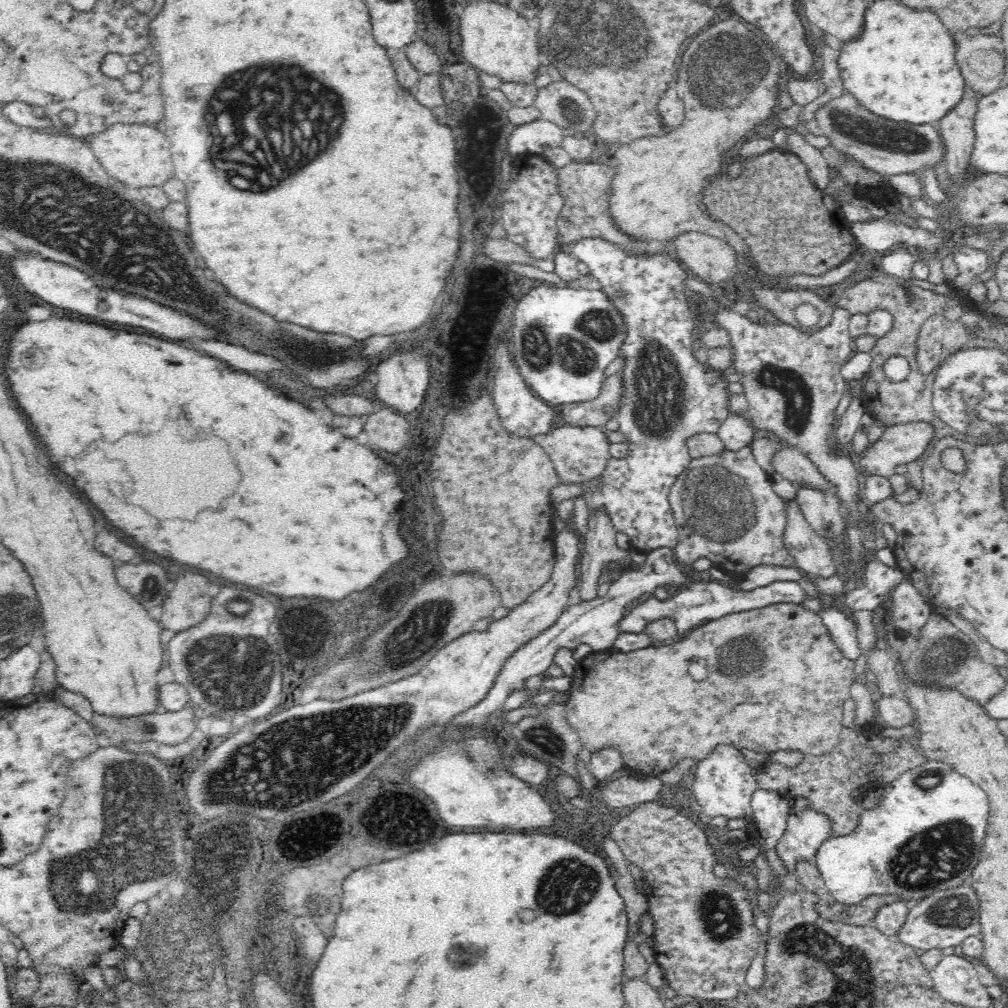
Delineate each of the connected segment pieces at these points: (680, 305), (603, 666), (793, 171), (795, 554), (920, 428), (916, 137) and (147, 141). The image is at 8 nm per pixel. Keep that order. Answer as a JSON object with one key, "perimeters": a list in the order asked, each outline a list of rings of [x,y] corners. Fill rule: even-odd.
{"perimeters":[[[[580,237],[567,248],[571,255],[588,265],[589,272],[601,284],[612,303],[625,318],[626,338],[619,356],[624,357],[621,370],[624,381],[624,404],[615,419],[619,430],[628,438],[629,453],[622,459],[611,458],[605,468],[602,486],[584,488],[583,498],[588,510],[600,505],[609,510],[617,532],[630,537],[630,548],[641,555],[658,548],[674,549],[678,544],[679,529],[670,506],[669,492],[676,477],[691,461],[685,440],[693,434],[716,433],[722,421],[730,414],[728,380],[724,373],[708,368],[694,356],[694,330],[702,326],[702,318],[691,311],[686,297],[686,278],[692,276],[667,251],[660,253],[630,253],[624,247],[600,237]]],[[[781,602],[749,611],[731,612],[720,618],[709,620],[696,626],[689,636],[673,642],[662,642],[648,648],[625,653],[614,650],[592,650],[592,654],[582,658],[574,667],[573,674],[569,678],[570,686],[566,690],[570,694],[570,698],[566,700],[565,705],[568,722],[578,731],[581,743],[591,755],[600,750],[606,750],[606,748],[613,748],[622,757],[626,771],[634,770],[634,772],[648,774],[657,779],[659,774],[670,770],[683,758],[690,757],[696,762],[701,761],[720,743],[732,743],[738,749],[746,747],[768,754],[778,749],[796,750],[805,755],[821,755],[830,752],[839,741],[843,729],[844,700],[850,698],[852,672],[856,674],[854,660],[847,658],[838,649],[818,613],[804,608],[802,604]],[[690,664],[706,664],[706,676],[702,676],[702,680],[694,680],[694,676],[690,674]]],[[[777,148],[775,150],[768,150],[764,154],[756,154],[756,156],[742,156],[738,154],[735,159],[736,162],[740,162],[740,168],[745,172],[740,172],[738,178],[728,178],[727,167],[729,165],[724,163],[722,171],[717,175],[708,178],[705,184],[705,188],[701,194],[701,200],[703,208],[707,208],[709,214],[714,214],[717,220],[721,220],[722,224],[730,227],[736,234],[738,234],[744,240],[744,243],[748,245],[754,261],[757,263],[762,276],[777,277],[779,276],[796,276],[796,274],[805,274],[806,276],[818,277],[824,276],[826,272],[840,266],[844,261],[852,258],[855,252],[855,246],[857,245],[856,237],[852,234],[850,223],[846,220],[841,210],[841,206],[835,203],[830,195],[826,195],[820,189],[816,189],[810,181],[808,181],[808,171],[806,166],[800,162],[798,156],[791,151],[781,150]]],[[[795,499],[787,502],[789,524],[785,533],[785,546],[795,560],[795,567],[811,577],[830,578],[836,574],[836,564],[830,548],[823,537],[820,537],[802,514]]],[[[904,421],[903,423],[896,423],[892,426],[886,427],[886,430],[880,436],[880,440],[869,446],[868,450],[864,452],[862,460],[858,462],[859,470],[868,471],[870,474],[877,474],[888,478],[894,474],[894,468],[898,464],[912,465],[919,459],[919,456],[928,452],[930,442],[936,427],[932,421]]],[[[846,92],[838,98],[832,98],[826,106],[818,106],[814,112],[814,120],[832,148],[883,176],[910,173],[919,175],[943,161],[943,146],[935,124],[912,125],[878,118],[860,107],[854,97]]],[[[118,122],[109,125],[102,132],[88,138],[90,148],[101,166],[106,168],[104,174],[112,174],[124,184],[132,186],[156,186],[164,184],[173,173],[173,160],[170,154],[170,140],[164,131],[154,124]]]]}

